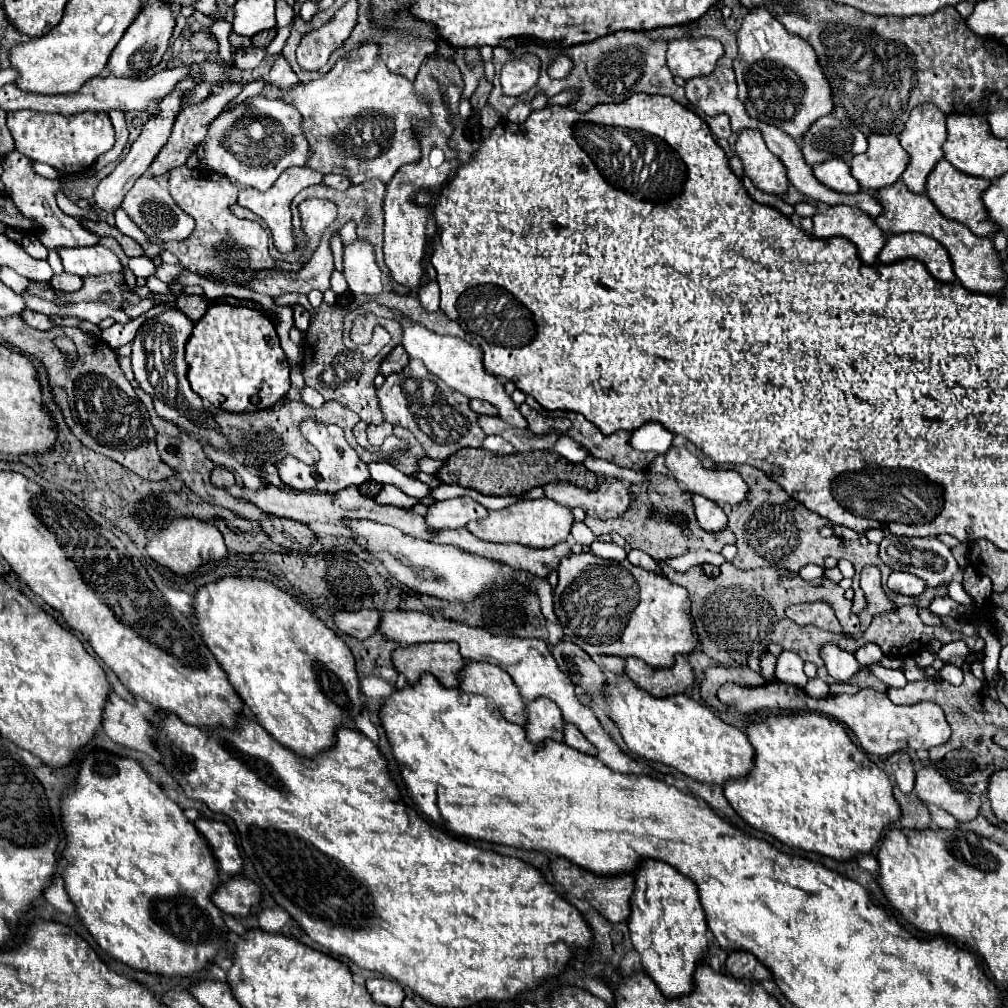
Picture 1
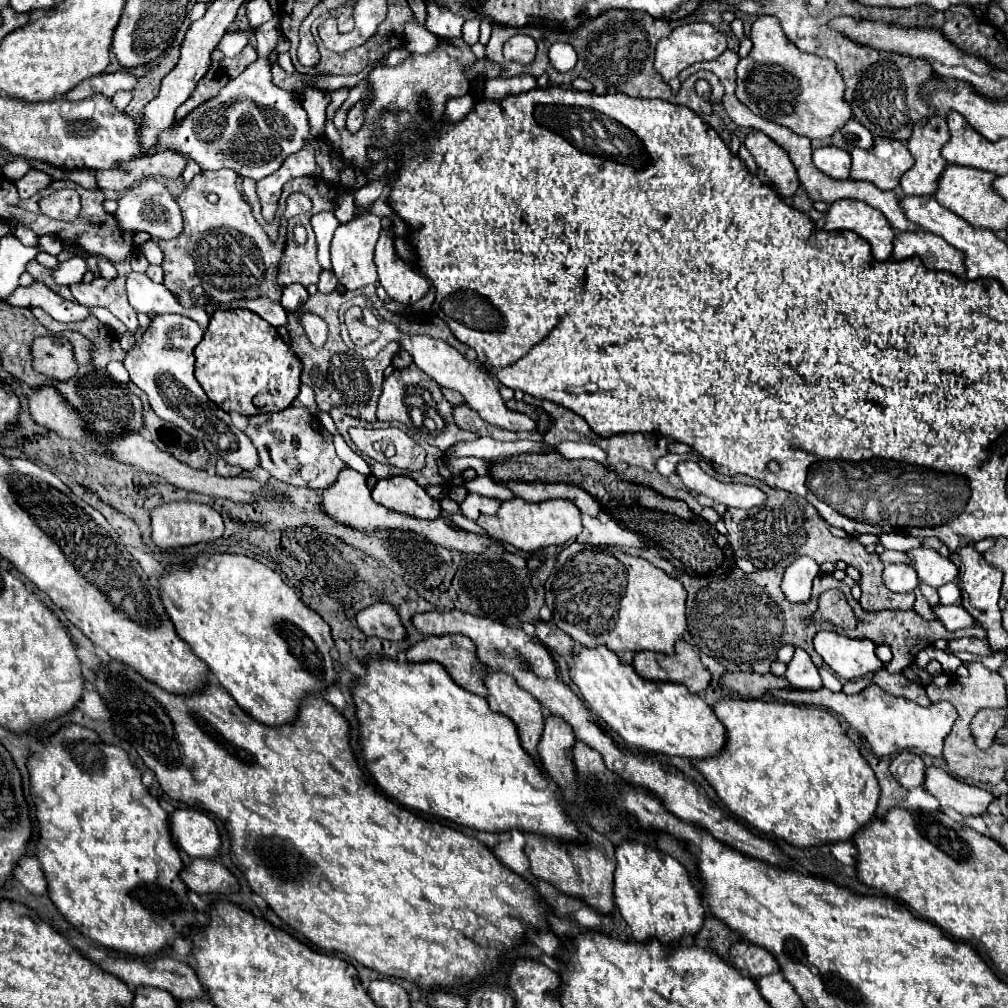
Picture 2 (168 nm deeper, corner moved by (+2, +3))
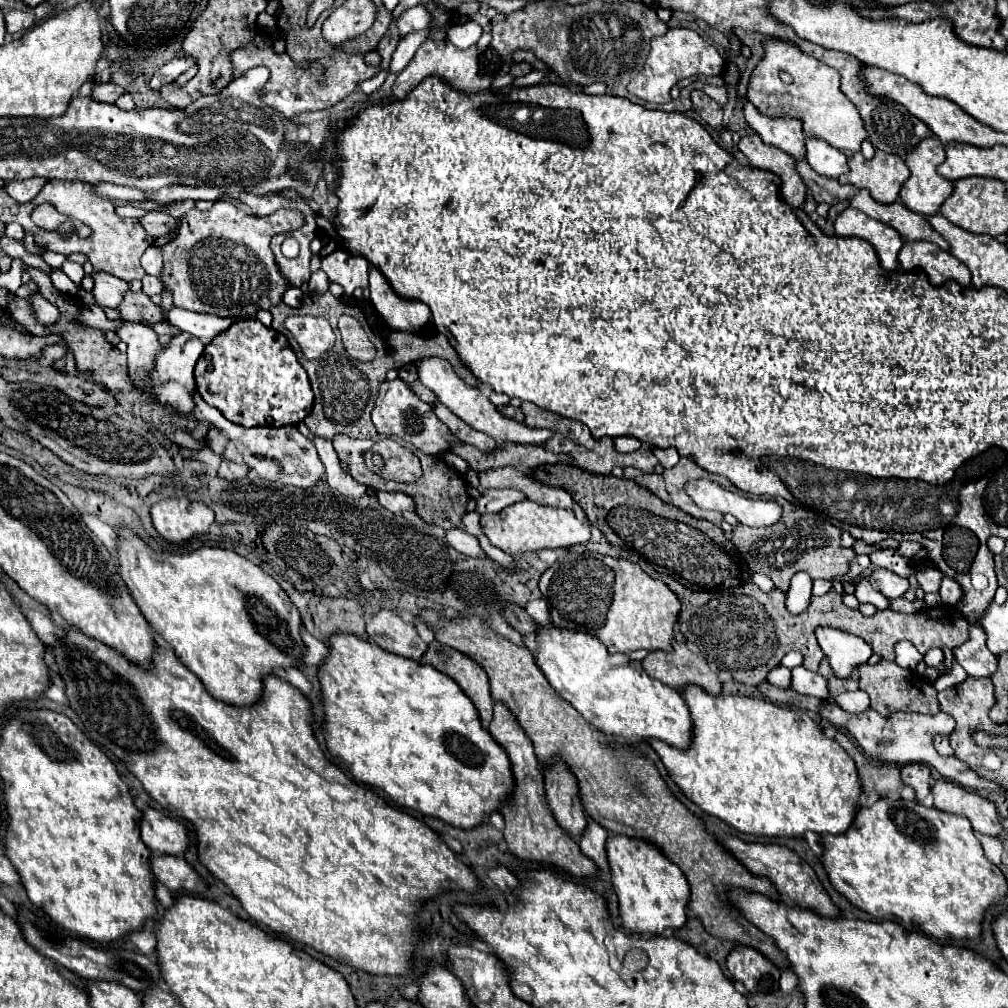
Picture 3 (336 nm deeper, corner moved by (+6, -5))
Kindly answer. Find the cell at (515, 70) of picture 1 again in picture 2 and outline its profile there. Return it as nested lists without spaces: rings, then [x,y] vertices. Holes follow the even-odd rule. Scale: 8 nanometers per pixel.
[[[518,34],[512,36],[506,44],[504,44],[504,58],[518,62],[522,66],[528,66],[536,56],[536,42],[530,36]]]

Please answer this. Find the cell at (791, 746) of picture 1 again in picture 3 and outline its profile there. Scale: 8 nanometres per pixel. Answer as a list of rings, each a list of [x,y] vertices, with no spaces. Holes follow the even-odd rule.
[[[688,684],[684,686],[682,690],[682,698],[690,710],[690,718],[692,718],[692,742],[688,746],[688,750],[678,750],[674,746],[668,746],[666,742],[660,742],[658,738],[650,738],[648,744],[650,748],[660,756],[662,764],[666,766],[668,770],[668,776],[676,782],[676,786],[686,794],[688,800],[692,800],[696,806],[700,806],[704,812],[720,818],[722,822],[730,824],[732,828],[740,830],[740,832],[748,832],[748,834],[756,834],[756,836],[802,836],[806,830],[812,830],[816,834],[844,834],[848,830],[848,826],[852,824],[854,820],[854,812],[858,808],[858,796],[862,794],[862,786],[860,786],[860,780],[858,780],[858,774],[856,774],[856,766],[852,762],[852,758],[844,752],[844,748],[828,738],[822,728],[804,712],[796,712],[796,710],[790,710],[790,708],[784,708],[784,706],[778,706],[766,698],[760,698],[760,696],[712,696],[708,692],[704,692],[704,688],[696,686],[696,684]]]

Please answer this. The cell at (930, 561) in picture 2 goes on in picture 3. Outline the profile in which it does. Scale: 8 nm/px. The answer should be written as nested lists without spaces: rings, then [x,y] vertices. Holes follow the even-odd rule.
[[[944,576],[942,586],[940,586],[940,596],[942,596],[942,602],[944,604],[956,606],[960,602],[960,598],[962,598],[962,586],[956,580]]]

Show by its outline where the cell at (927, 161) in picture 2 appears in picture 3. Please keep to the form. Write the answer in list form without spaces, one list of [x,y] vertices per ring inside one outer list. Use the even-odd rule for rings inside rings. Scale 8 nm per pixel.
[[[930,136],[926,138],[924,142],[920,142],[908,156],[906,156],[906,164],[910,168],[910,178],[902,184],[902,190],[900,190],[900,200],[912,208],[912,212],[920,212],[924,216],[932,216],[932,214],[938,214],[940,206],[946,202],[946,198],[952,194],[954,190],[954,184],[946,178],[942,178],[936,168],[938,164],[942,164],[946,158],[946,152],[944,152],[944,146],[942,142],[938,142],[936,136]]]

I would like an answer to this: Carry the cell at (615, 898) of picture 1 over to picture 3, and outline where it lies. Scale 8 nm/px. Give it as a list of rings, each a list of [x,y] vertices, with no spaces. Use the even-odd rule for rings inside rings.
[[[502,702],[494,704],[494,718],[490,722],[488,732],[506,750],[512,766],[512,776],[514,776],[514,790],[510,792],[508,802],[500,808],[500,814],[504,816],[504,822],[506,822],[504,840],[508,842],[510,852],[522,860],[558,866],[570,876],[582,878],[582,876],[596,874],[598,868],[592,864],[592,860],[584,858],[576,840],[572,840],[564,830],[560,830],[558,822],[554,820],[544,796],[544,776],[542,776],[542,766],[536,760],[534,746],[530,738],[524,734],[524,730],[520,728],[518,720],[512,716],[510,710],[506,710]]]

